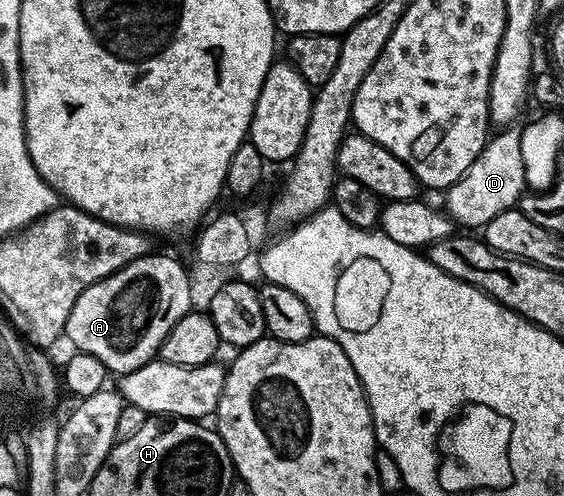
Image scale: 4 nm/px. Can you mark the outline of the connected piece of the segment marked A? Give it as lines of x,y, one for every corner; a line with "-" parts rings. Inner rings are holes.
152,251
141,259
133,259
113,275
81,291
77,303
73,303
73,311
69,311
65,337
75,344
74,348
78,352
97,355
107,370
122,375
137,371
137,367
156,360
161,343
165,343
169,331
173,331
175,324
189,312
192,312
192,308
188,266
183,266
175,257

